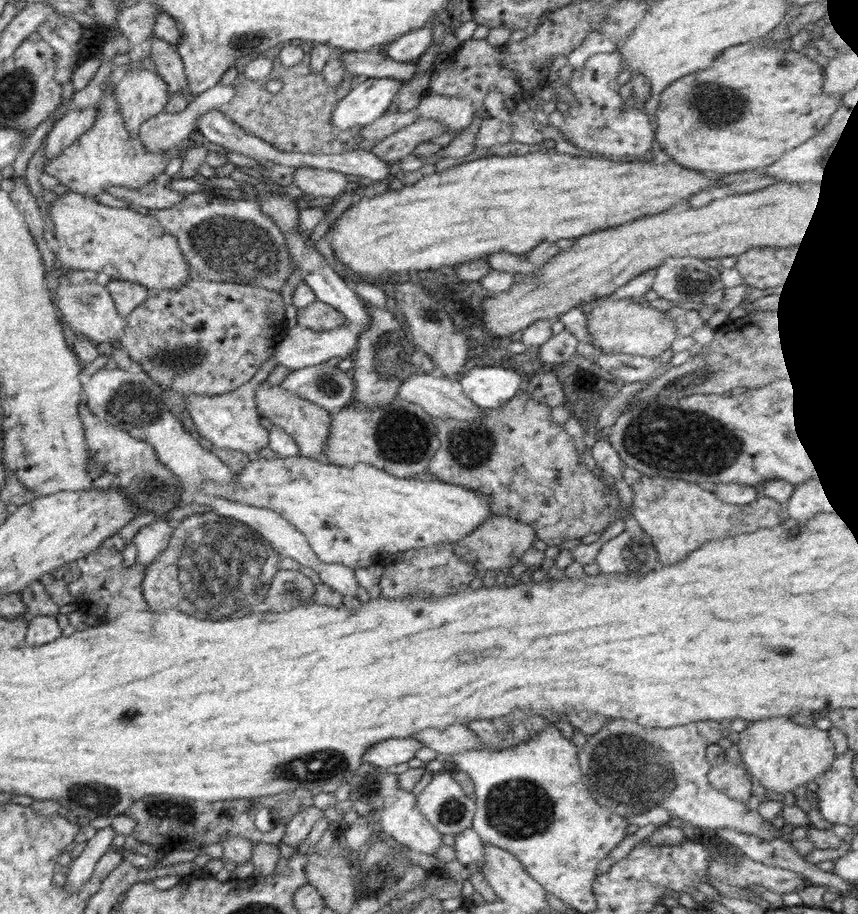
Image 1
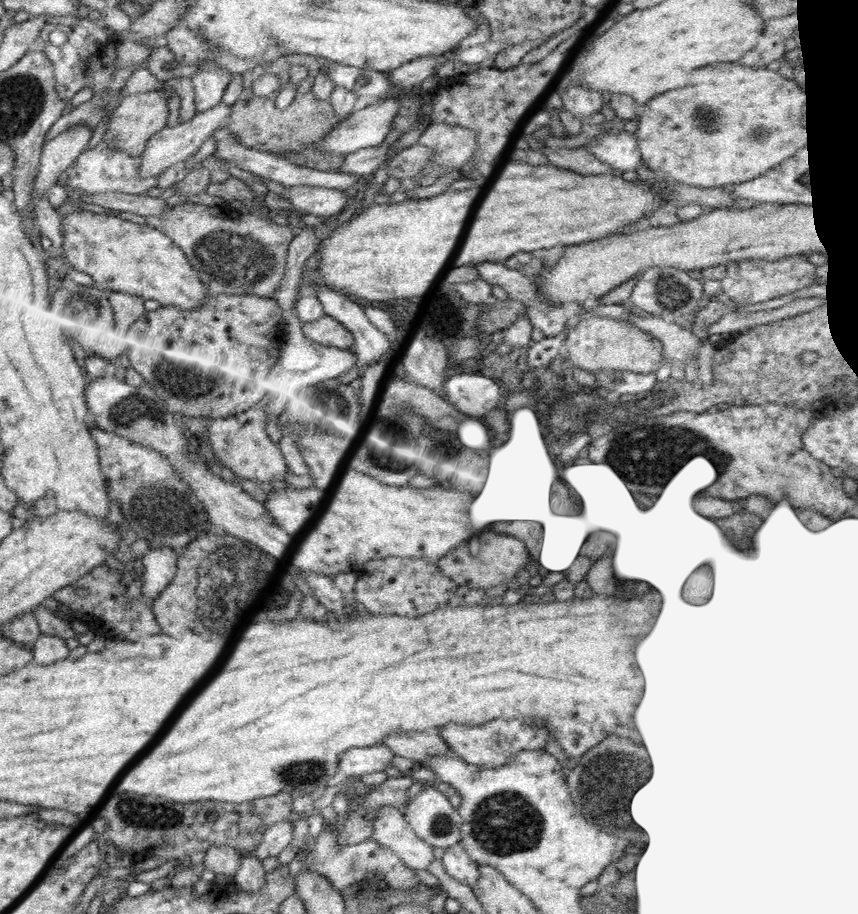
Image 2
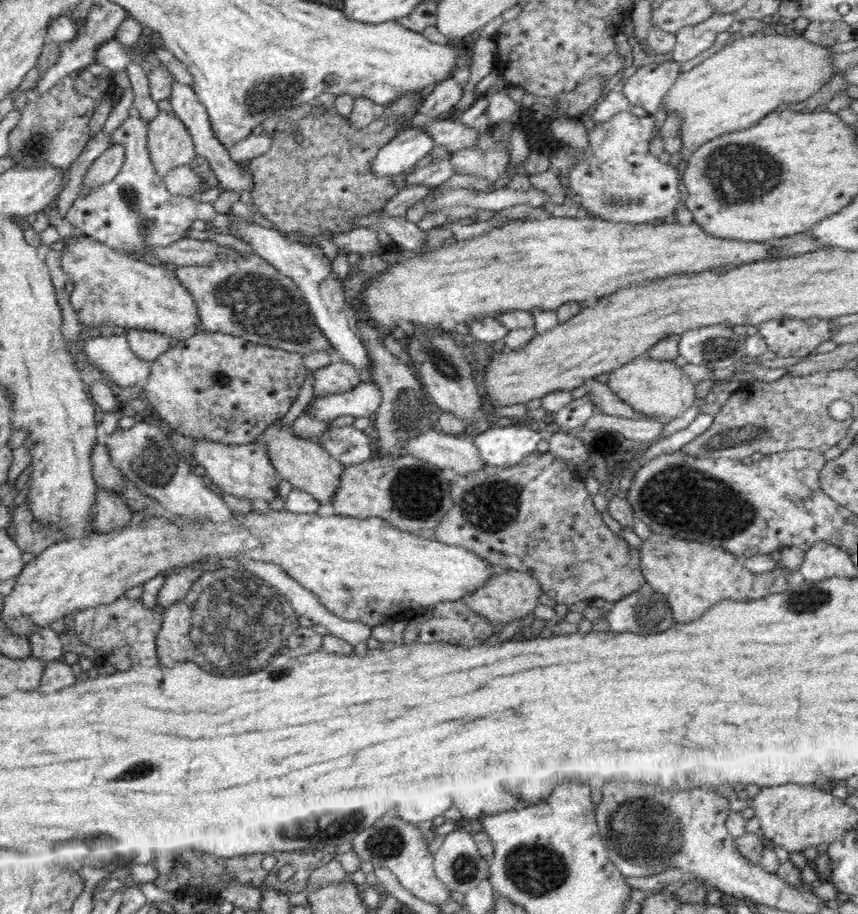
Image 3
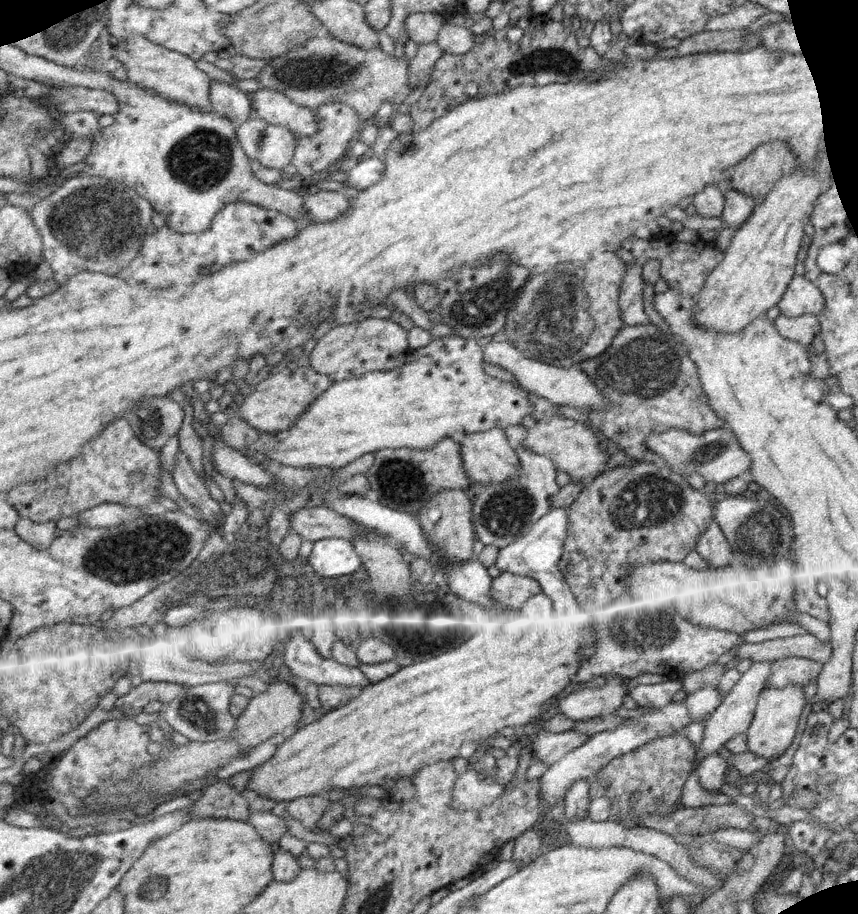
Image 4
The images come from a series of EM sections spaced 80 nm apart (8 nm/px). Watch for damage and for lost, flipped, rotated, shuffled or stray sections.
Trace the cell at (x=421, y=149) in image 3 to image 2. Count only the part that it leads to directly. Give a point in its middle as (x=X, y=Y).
(x=366, y=128)

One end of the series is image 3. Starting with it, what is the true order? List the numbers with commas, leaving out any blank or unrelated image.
3, 1, 2, 4

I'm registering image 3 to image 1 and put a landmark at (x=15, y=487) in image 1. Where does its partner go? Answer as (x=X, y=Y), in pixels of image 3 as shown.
(x=33, y=537)

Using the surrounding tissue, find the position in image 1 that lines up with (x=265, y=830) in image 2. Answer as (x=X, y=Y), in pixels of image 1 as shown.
(x=285, y=823)

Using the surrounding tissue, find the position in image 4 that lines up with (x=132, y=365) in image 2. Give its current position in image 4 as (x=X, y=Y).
(x=705, y=497)

